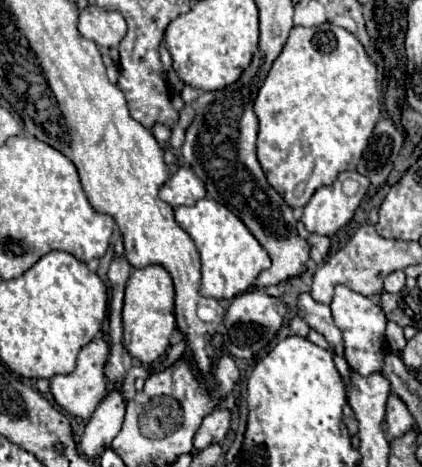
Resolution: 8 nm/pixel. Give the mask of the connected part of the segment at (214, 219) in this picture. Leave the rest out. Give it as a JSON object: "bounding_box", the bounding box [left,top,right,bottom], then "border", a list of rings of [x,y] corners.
{"bounding_box":[176,199,270,299],"border":[[[200,199],[192,207],[178,207],[176,221],[194,239],[196,249],[200,253],[202,259],[200,293],[204,297],[234,299],[240,293],[248,291],[254,285],[256,277],[270,267],[268,253],[252,237],[246,225],[232,211],[228,211],[222,203],[214,199]]]}

